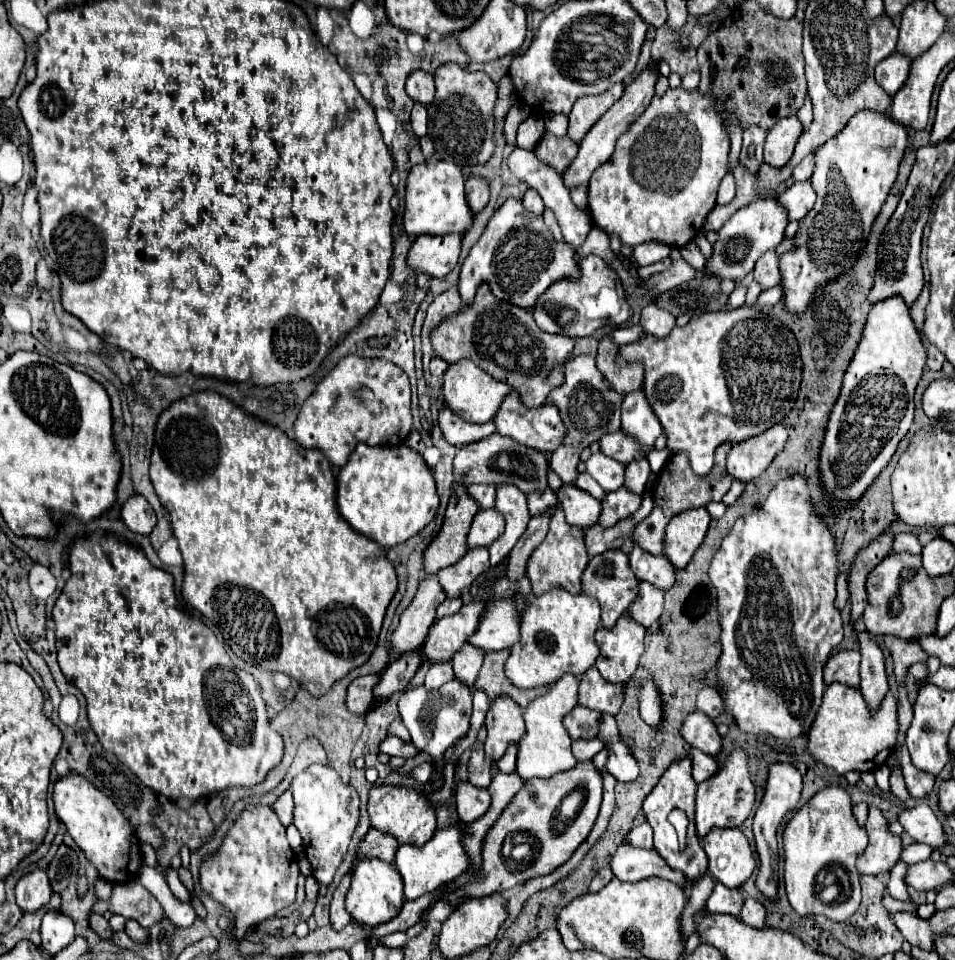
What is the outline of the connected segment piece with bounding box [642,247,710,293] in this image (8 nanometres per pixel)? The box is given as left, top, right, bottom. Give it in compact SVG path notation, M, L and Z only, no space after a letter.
M676 247L670 251L670 257L672 257L672 265L670 265L664 273L660 273L660 275L656 275L656 277L650 277L648 281L642 281L646 287L664 293L664 291L668 291L668 289L672 289L672 287L676 287L676 285L680 285L680 283L692 281L692 279L696 279L696 277L706 277L706 275L710 275L710 271L708 271L706 267L702 267L700 271L696 271L692 265L688 265L688 263L682 259L680 249L676 249Z

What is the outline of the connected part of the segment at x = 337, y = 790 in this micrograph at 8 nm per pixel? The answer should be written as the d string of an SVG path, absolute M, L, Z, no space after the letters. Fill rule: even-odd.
M310 765L292 781L294 797L294 825L302 835L304 853L312 865L312 875L318 883L330 885L342 863L352 833L360 817L360 797L354 787L342 783L340 775L330 765Z

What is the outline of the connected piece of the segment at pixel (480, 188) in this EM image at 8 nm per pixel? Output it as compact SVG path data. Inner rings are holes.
M470 177L466 181L466 197L468 197L468 205L474 213L480 213L486 205L488 205L488 199L490 199L490 187L488 187L488 181L484 177Z

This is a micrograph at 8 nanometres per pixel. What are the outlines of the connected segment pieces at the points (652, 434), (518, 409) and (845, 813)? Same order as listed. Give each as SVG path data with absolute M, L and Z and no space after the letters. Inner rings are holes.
M642 387L628 393L622 403L622 429L632 433L632 437L640 439L640 443L646 447L652 447L656 437L662 433L662 425L654 415Z
M512 391L502 401L502 407L500 407L498 415L494 417L494 423L496 423L496 429L498 429L500 435L510 437L510 439L514 439L514 441L518 441L522 445L528 445L532 449L538 449L538 451L554 451L562 443L562 439L566 435L566 427L564 427L564 423L560 419L560 413L558 413L556 405L544 403L538 409L528 409L520 401L520 393L518 391Z
M828 785L822 791L818 791L806 805L802 805L798 811L792 813L782 835L784 887L788 893L790 905L800 917L808 915L808 911L824 913L826 917L834 921L846 921L848 917L852 917L852 913L860 907L860 875L856 871L856 859L858 859L858 853L866 849L866 843L868 843L866 827L862 827L856 821L852 813L852 797L844 787ZM832 861L842 863L848 869L852 891L846 901L834 901L830 905L824 905L816 897L814 885L816 885L816 875Z

